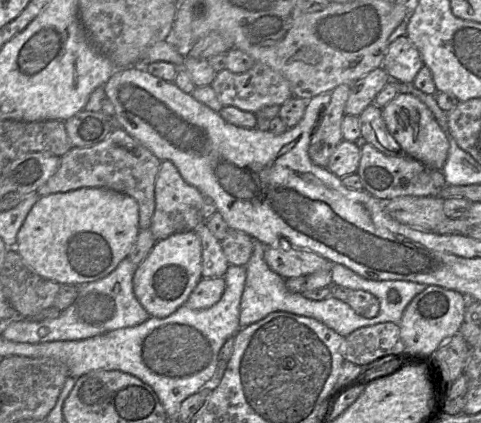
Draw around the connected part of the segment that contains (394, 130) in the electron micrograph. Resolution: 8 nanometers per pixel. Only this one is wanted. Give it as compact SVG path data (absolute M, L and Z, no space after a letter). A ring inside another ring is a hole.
M400 92L381 110L389 133L400 145L404 155L430 168L436 170L443 168L448 157L449 141L433 113L420 99L409 92Z

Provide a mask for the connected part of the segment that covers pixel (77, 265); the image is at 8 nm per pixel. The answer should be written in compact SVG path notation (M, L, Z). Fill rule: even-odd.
M80 188L40 197L17 234L15 249L41 277L60 285L81 285L109 275L128 257L139 231L139 205L133 197L107 188Z

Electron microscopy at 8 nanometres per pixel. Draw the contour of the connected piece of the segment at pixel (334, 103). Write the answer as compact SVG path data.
M342 84L331 91L331 100L312 134L308 153L318 166L327 167L331 154L343 140L341 124L350 87L350 84Z

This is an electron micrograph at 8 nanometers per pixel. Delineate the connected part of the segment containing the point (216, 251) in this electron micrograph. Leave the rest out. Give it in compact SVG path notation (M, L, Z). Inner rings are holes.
M202 223L195 231L202 246L202 277L224 277L229 263L224 255L220 242Z

